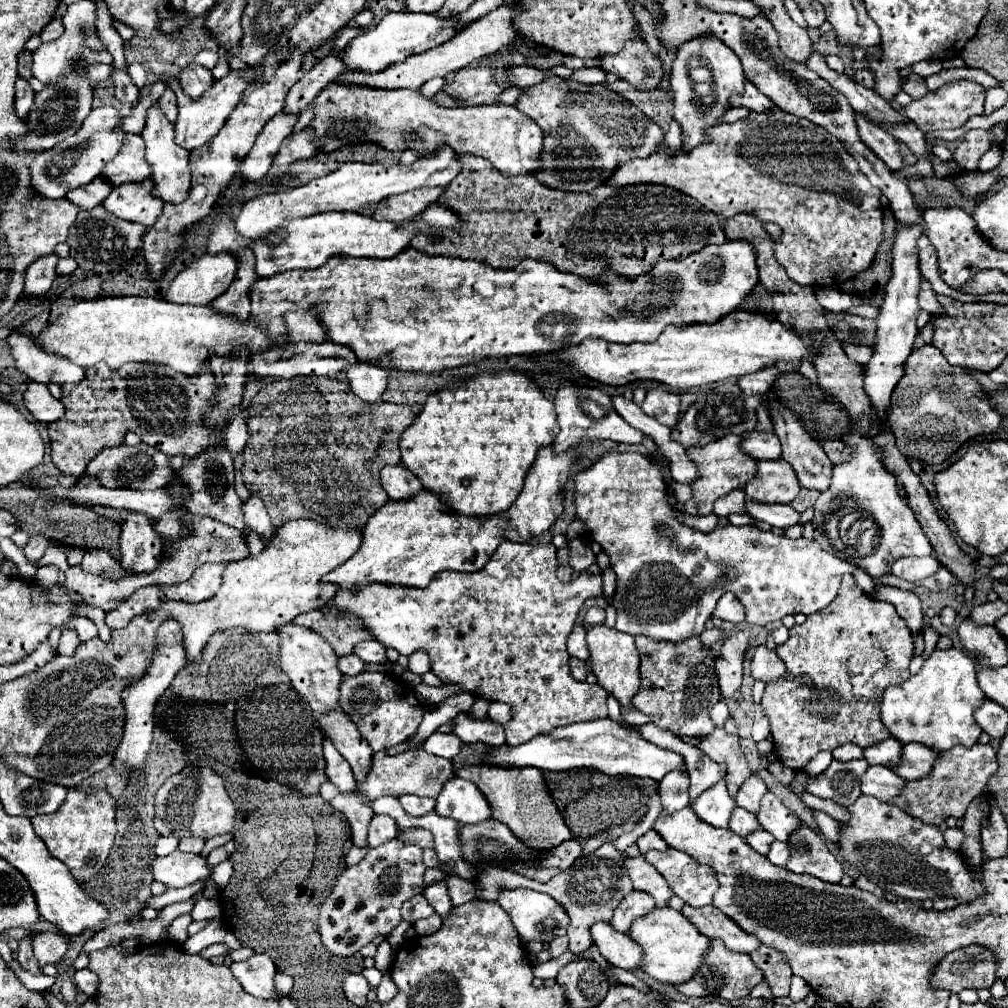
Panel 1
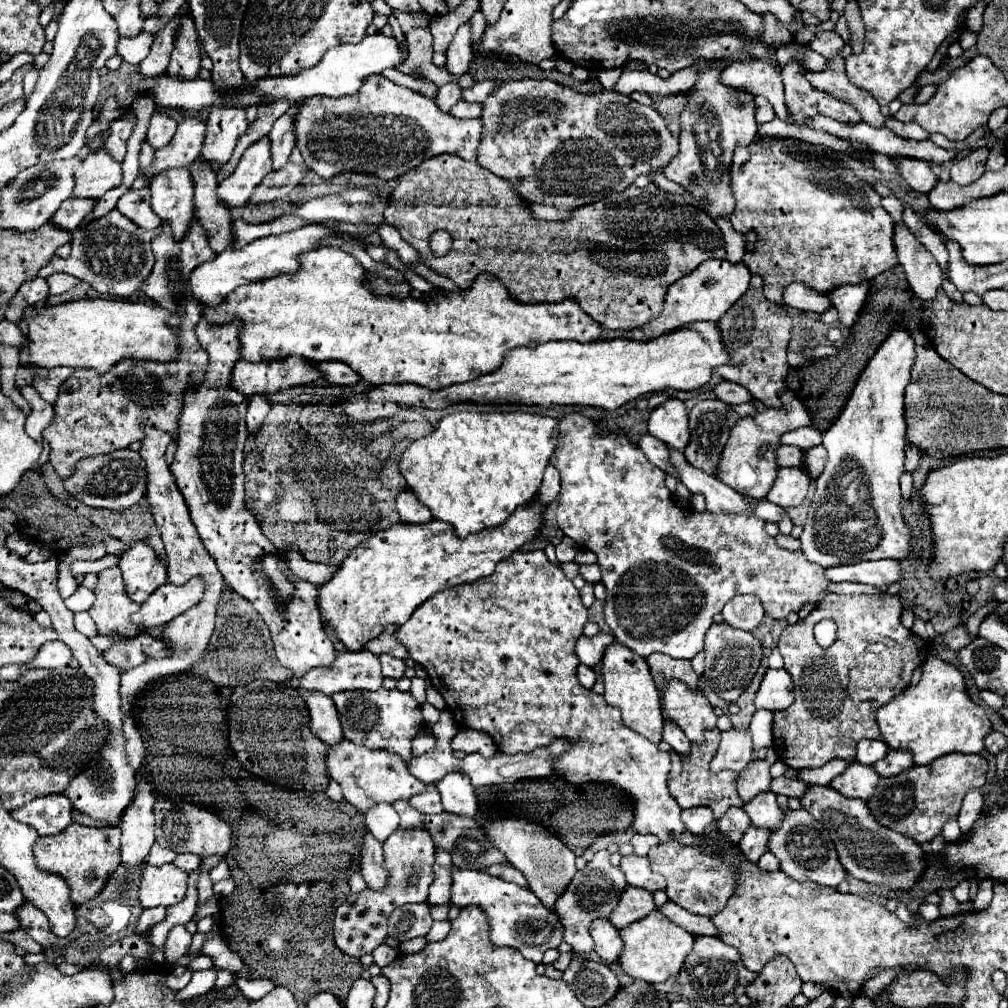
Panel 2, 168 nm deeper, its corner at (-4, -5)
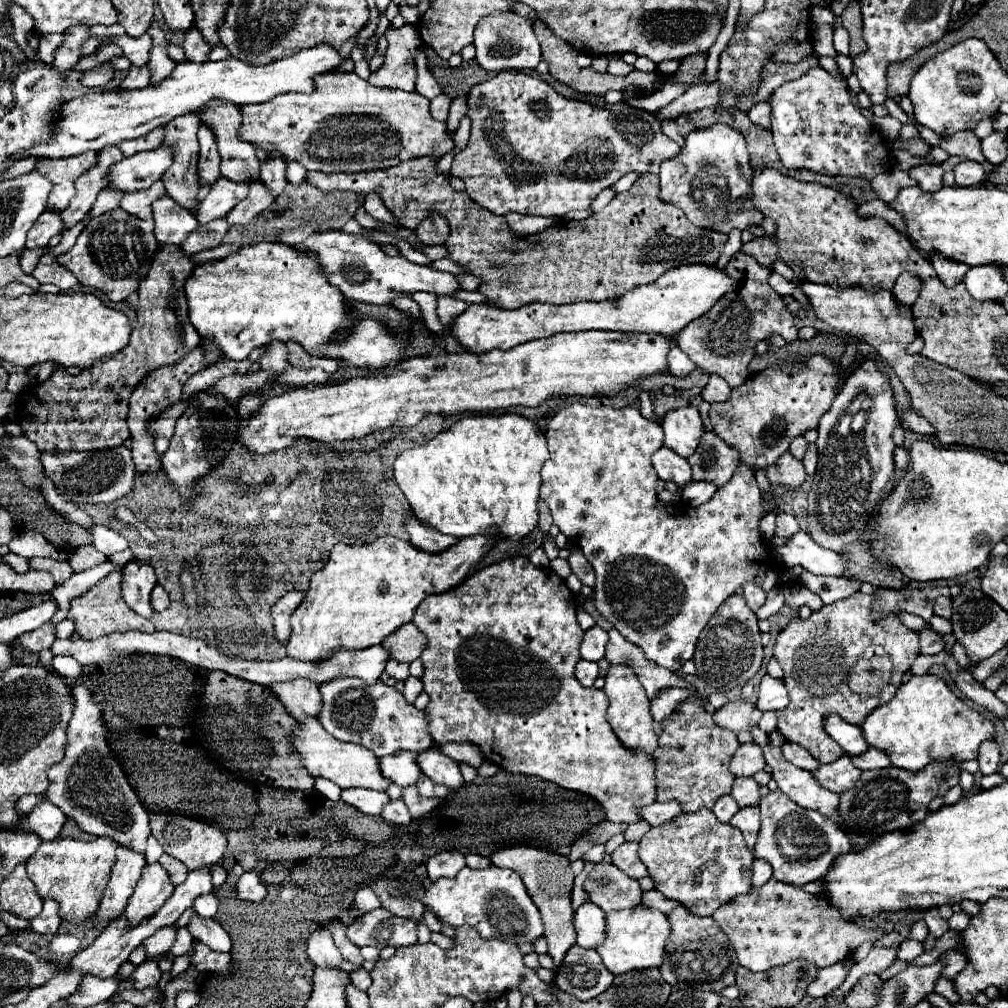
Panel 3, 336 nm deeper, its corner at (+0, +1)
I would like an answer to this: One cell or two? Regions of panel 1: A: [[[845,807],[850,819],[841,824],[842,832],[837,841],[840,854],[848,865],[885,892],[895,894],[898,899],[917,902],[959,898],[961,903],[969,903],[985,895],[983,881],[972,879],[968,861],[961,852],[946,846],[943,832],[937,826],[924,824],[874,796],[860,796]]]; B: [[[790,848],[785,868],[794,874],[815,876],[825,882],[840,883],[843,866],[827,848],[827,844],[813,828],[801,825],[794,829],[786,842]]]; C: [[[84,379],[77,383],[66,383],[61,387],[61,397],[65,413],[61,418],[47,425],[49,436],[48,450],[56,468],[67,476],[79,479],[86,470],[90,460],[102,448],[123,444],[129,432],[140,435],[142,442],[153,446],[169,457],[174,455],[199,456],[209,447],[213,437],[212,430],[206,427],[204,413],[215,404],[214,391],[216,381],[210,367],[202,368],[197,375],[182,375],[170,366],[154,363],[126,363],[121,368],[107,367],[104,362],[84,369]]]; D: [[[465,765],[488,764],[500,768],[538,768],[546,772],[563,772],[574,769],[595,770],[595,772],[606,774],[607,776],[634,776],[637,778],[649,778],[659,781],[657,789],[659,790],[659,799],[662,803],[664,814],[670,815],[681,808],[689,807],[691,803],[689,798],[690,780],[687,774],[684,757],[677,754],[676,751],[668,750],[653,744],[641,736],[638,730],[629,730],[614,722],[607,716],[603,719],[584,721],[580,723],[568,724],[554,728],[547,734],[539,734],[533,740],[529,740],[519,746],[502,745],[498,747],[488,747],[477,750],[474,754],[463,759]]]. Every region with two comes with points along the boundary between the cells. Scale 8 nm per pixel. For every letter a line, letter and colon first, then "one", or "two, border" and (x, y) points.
A: one
B: one
C: one
D: two, border (686, 771), (675, 768), (660, 781)

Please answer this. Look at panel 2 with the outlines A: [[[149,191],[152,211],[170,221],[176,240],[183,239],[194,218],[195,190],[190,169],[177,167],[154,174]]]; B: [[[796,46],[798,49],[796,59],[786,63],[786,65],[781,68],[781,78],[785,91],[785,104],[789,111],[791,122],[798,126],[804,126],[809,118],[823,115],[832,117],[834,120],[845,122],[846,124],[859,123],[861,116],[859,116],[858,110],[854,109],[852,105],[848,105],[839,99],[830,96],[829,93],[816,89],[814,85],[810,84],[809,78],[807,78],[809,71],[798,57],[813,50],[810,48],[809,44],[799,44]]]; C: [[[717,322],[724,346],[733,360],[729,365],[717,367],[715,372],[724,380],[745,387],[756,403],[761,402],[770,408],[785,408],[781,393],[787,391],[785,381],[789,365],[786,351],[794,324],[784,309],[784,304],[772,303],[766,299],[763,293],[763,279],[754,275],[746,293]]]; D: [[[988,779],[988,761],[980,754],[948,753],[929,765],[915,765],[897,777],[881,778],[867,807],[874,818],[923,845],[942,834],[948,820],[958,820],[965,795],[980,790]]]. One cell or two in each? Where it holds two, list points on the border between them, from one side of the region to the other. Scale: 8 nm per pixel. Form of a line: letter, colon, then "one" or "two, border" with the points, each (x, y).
A: one
B: one
C: one
D: one

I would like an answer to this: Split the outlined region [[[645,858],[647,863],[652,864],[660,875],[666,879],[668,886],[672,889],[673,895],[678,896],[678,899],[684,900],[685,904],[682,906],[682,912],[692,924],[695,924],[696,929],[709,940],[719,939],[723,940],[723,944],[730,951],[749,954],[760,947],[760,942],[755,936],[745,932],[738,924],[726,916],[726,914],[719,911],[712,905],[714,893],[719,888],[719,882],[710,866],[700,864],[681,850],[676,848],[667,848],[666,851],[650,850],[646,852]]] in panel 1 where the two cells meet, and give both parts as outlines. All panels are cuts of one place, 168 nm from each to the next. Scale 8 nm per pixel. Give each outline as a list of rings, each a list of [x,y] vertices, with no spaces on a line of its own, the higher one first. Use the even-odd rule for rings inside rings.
[[[671,847],[666,851],[650,850],[645,858],[666,879],[678,899],[693,908],[712,905],[719,882],[710,866],[700,864],[689,854]]]
[[[685,903],[680,912],[695,924],[698,932],[709,940],[723,940],[723,944],[730,951],[749,954],[760,947],[761,943],[755,936],[738,927],[734,920],[728,918],[714,905],[693,908]]]

